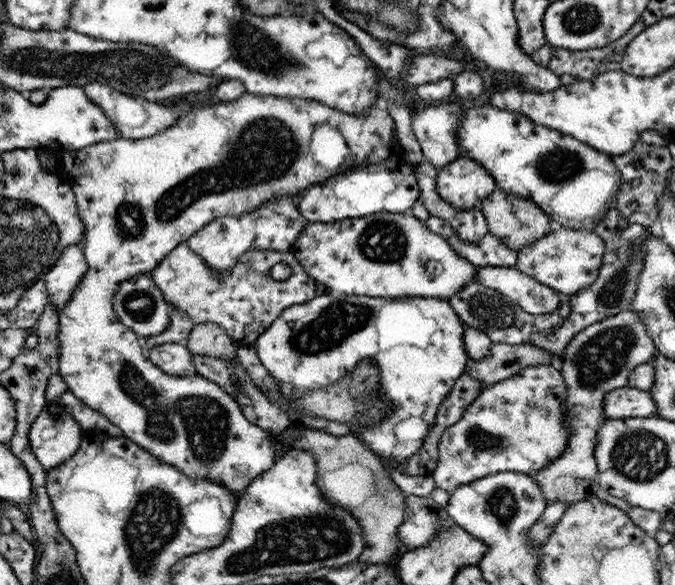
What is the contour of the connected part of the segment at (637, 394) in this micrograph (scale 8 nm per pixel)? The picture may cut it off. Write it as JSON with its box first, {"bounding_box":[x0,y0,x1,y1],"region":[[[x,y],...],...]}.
{"bounding_box":[602,385,656,418],"region":[[[627,385],[609,390],[602,398],[602,409],[609,418],[647,418],[656,414],[656,408],[648,391]]]}

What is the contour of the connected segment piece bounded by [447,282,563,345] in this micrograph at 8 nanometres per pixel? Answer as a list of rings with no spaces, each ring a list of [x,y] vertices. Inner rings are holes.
[[[476,282],[465,285],[455,294],[449,296],[447,301],[465,327],[468,326],[483,332],[491,343],[505,343],[509,345],[527,343],[528,340],[531,340],[533,332],[553,330],[563,320],[556,312],[544,315],[533,315],[523,312],[517,306],[517,303],[513,302],[513,299],[496,290],[485,288]]]

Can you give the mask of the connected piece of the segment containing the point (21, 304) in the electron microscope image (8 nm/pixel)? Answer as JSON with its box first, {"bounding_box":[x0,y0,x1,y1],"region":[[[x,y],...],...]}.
{"bounding_box":[11,279,48,330],"region":[[[37,279],[21,293],[11,312],[11,328],[25,330],[35,326],[48,303],[45,280]]]}

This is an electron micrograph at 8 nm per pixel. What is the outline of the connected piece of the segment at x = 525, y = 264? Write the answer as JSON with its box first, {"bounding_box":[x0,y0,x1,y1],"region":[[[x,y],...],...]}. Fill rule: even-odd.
{"bounding_box":[515,225,604,298],"region":[[[554,225],[553,229],[523,248],[517,248],[515,254],[515,268],[522,274],[548,286],[570,298],[573,294],[587,288],[597,277],[601,258],[604,251],[603,241],[593,232],[575,231]]]}

